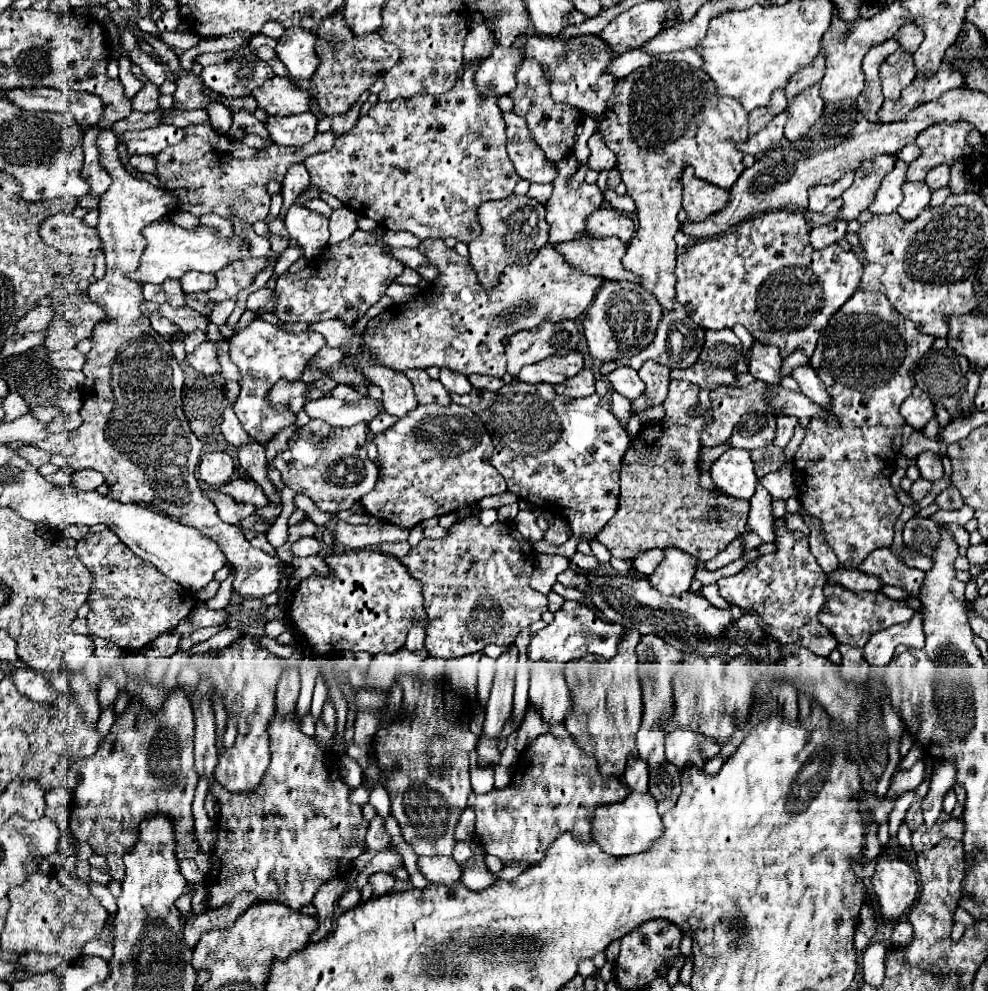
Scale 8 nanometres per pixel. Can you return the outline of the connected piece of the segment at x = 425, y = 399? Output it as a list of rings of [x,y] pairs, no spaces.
[[[411,370],[405,372],[405,376],[411,380],[419,404],[441,404],[441,406],[451,404],[451,396],[443,388],[443,384],[439,380],[431,380],[425,370]]]

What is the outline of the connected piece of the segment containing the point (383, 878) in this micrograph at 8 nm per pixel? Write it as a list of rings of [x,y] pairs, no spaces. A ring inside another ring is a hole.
[[[381,872],[381,874],[373,874],[369,878],[369,884],[373,886],[373,896],[381,896],[381,894],[387,894],[393,888],[395,880],[393,880],[393,876]]]

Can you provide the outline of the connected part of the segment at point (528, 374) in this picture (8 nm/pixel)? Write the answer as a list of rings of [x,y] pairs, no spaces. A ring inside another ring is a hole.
[[[573,352],[567,358],[551,356],[551,360],[541,360],[539,364],[523,366],[521,372],[515,376],[515,380],[527,382],[527,384],[539,384],[539,382],[563,384],[563,380],[569,380],[581,368],[583,368],[583,356]]]

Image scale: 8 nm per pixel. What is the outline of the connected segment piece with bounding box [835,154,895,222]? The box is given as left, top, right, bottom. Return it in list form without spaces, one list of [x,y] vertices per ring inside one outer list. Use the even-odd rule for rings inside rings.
[[[879,154],[879,156],[863,162],[859,166],[859,170],[855,172],[855,182],[841,196],[843,206],[835,220],[845,220],[845,222],[857,220],[857,216],[871,206],[881,180],[891,172],[893,166],[895,166],[895,160],[891,160],[891,156],[887,156],[887,154]]]

